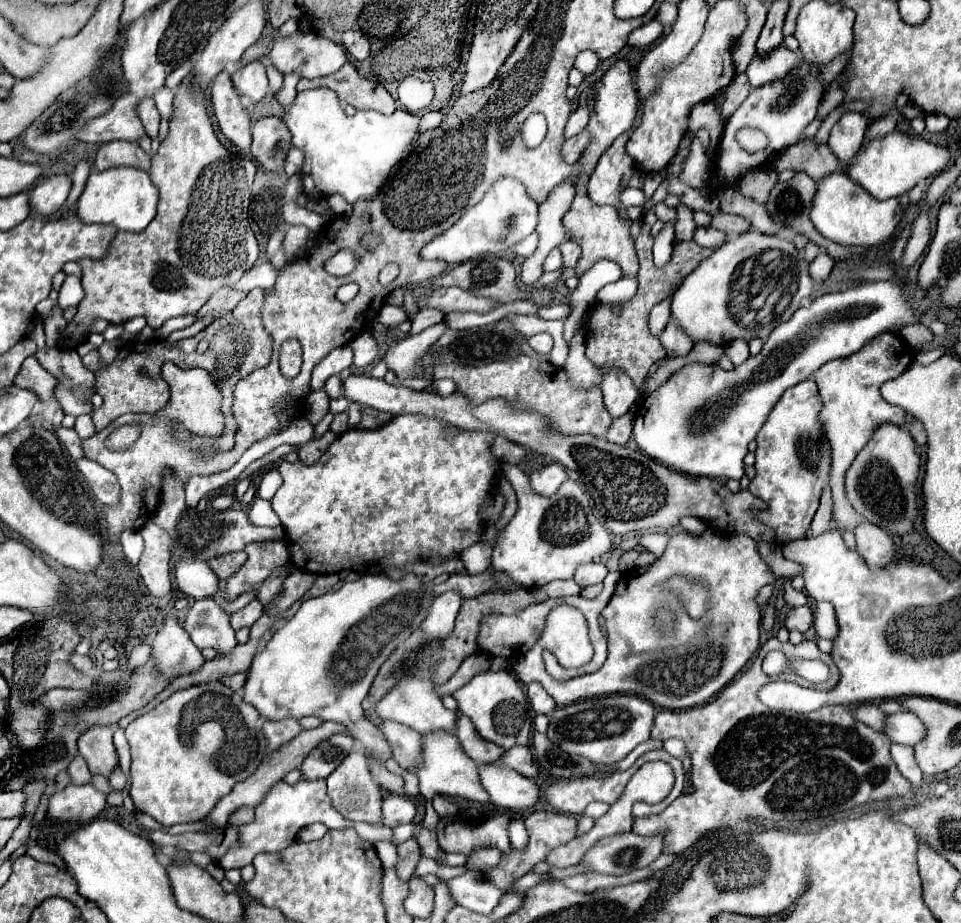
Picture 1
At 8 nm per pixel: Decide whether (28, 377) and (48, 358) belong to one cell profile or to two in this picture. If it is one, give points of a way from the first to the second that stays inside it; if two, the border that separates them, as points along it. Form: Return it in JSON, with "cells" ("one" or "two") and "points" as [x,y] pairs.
{"cells":"two","points":[[33,356],[57,381],[55,390],[53,390],[53,398]]}

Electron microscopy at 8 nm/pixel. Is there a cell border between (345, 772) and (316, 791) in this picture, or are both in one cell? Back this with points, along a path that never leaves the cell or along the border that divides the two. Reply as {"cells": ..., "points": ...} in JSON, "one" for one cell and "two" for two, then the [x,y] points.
{"cells":"two","points":[[325,779],[325,782],[327,782],[327,794]]}

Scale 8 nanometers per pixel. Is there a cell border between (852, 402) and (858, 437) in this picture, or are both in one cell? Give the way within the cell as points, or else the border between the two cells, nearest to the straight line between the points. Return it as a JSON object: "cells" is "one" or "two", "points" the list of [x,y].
{"cells":"one","points":[[858,419]]}

